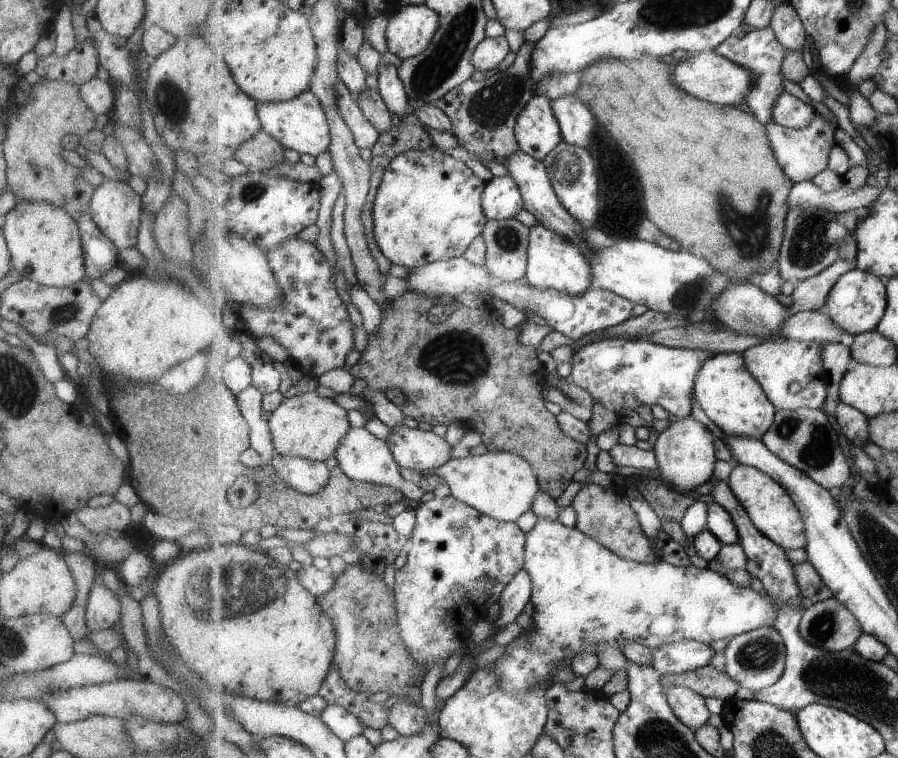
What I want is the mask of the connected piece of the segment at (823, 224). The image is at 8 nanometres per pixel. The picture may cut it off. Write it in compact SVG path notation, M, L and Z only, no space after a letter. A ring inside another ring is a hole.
M797 206L791 208L784 235L784 242L780 254L779 272L785 281L795 278L803 282L829 269L839 257L839 242L852 230L840 224L837 216L841 212L829 212L823 208L809 208Z

